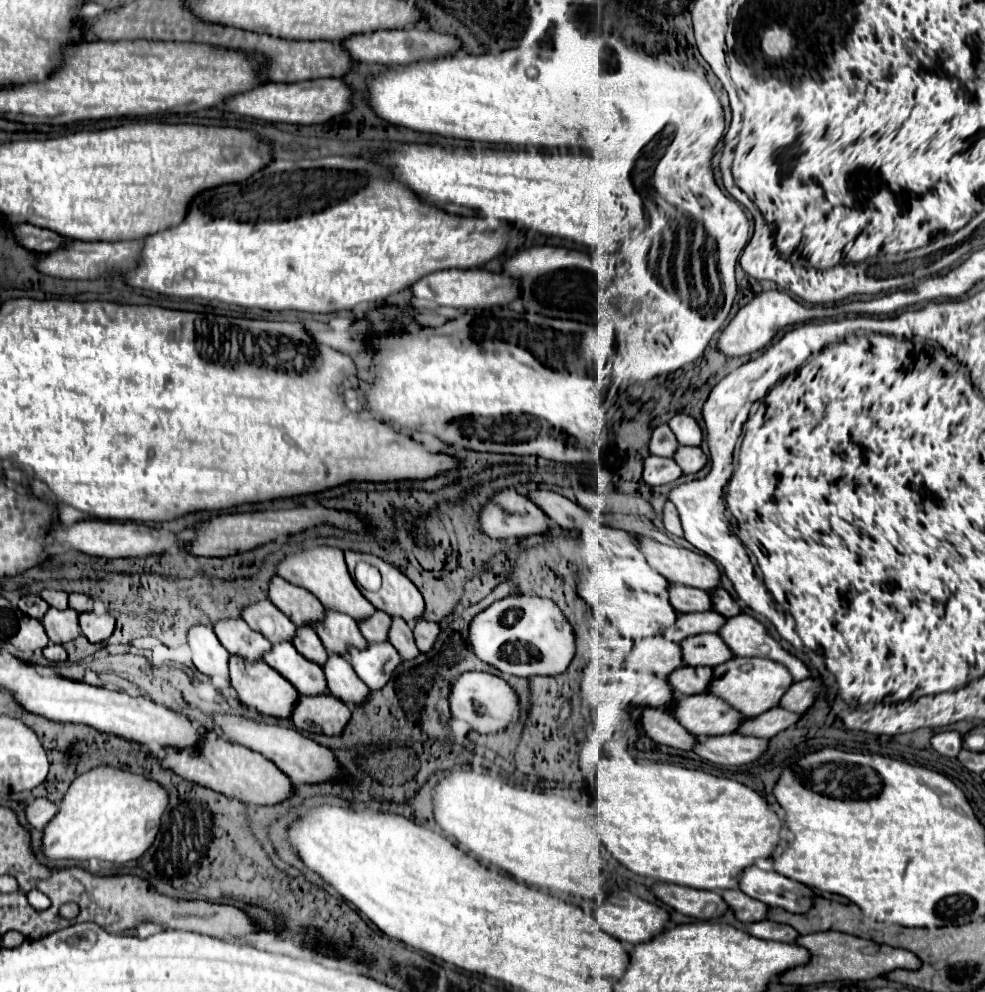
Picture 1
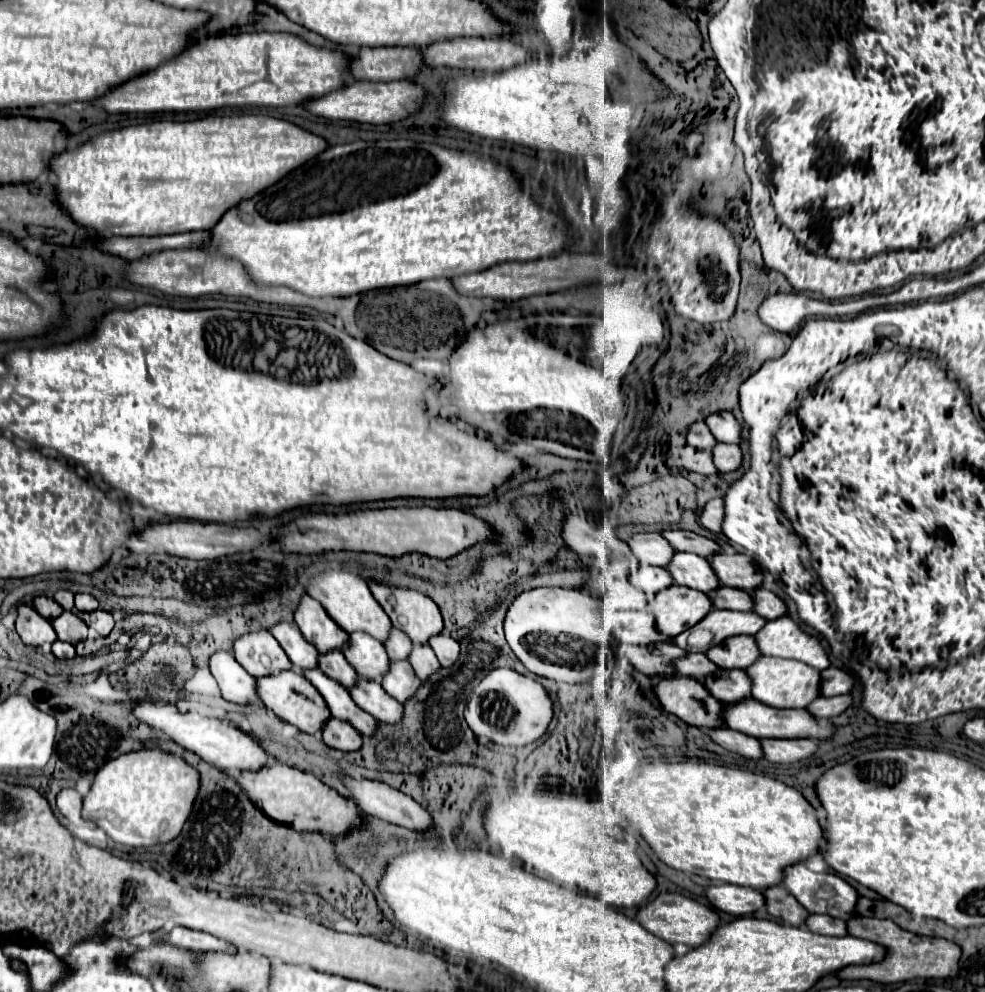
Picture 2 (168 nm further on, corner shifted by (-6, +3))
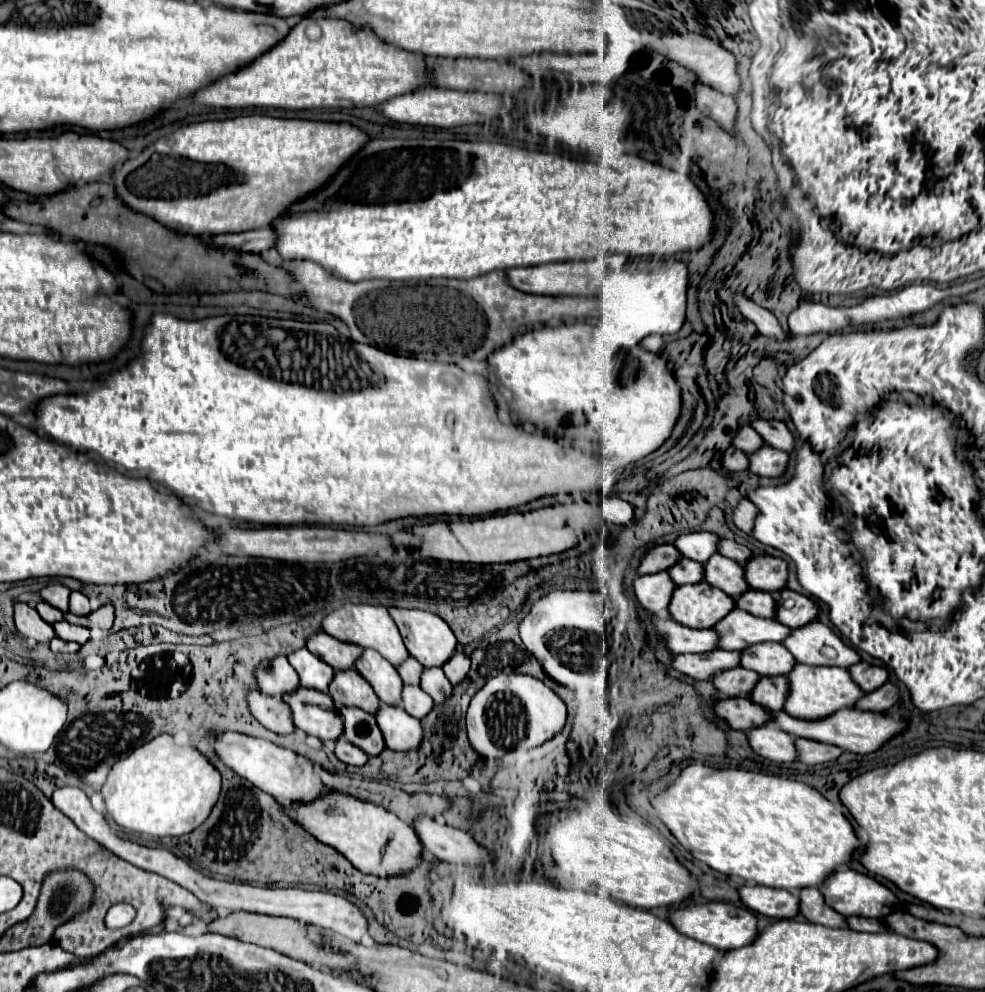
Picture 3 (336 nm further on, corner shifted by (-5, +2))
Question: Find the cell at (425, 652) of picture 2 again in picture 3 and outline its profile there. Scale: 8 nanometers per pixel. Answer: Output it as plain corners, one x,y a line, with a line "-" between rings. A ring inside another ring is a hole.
423,668
421,688
433,698
433,702
445,702
451,694
451,682
443,676
441,668

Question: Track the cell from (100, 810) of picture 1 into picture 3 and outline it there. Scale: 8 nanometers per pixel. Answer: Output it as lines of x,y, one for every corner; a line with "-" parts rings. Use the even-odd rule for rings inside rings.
161,734
161,736
153,738
151,742
133,750
133,754
129,754
125,760
119,760
111,768
107,780
101,788
101,796
105,802
105,812
123,830
135,832
135,834
147,834
147,836
155,836
155,838
165,838
165,836
189,834
199,824
203,824
205,818
209,816
213,804
217,802
219,790
221,790
221,776
201,752
193,750
193,746
189,746
189,744
177,746
169,734

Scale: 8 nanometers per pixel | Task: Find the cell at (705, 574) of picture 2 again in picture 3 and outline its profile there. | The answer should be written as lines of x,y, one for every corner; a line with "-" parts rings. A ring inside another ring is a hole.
713,554
713,558
709,558
709,562
705,564
703,582
707,582
713,588
723,590
729,596
737,596
749,590
749,586
743,580
741,570
743,566
739,562
733,562
721,554

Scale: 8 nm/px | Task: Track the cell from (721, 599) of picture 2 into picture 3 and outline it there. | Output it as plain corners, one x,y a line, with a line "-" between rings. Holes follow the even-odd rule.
747,590
735,602
737,602
739,610
745,610
745,612
749,612
753,616
773,618
773,614
775,614
775,598
769,592

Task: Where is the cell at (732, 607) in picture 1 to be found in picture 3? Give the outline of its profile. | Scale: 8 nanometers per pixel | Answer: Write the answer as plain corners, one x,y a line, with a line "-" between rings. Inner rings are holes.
781,590
777,598
777,614
775,620
789,626
789,628
799,628
803,624
813,622
817,616
817,606
811,598
791,592
791,590

